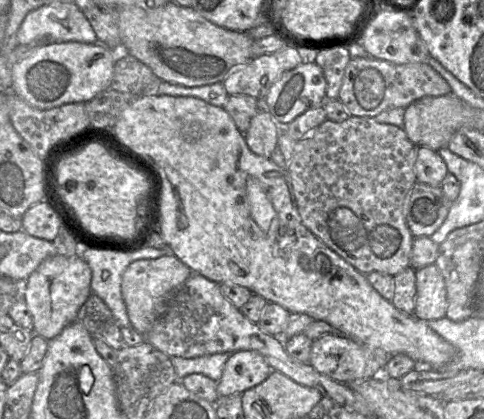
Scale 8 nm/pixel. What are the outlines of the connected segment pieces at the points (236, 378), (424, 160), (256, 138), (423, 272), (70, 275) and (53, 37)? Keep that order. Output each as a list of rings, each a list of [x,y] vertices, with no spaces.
[[[239,350],[231,353],[224,365],[223,374],[217,383],[217,392],[226,398],[243,393],[260,383],[270,374],[272,368],[265,358],[253,350]]]
[[[417,147],[415,174],[417,182],[440,186],[448,174],[448,169],[437,151],[427,147]]]
[[[265,108],[255,114],[245,135],[250,150],[256,155],[270,158],[277,149],[281,127]]]
[[[431,264],[415,270],[417,293],[414,317],[422,321],[444,318],[448,307],[447,292],[438,267]]]
[[[56,254],[45,259],[25,282],[21,282],[21,299],[26,303],[32,319],[33,331],[47,340],[57,337],[76,320],[79,309],[91,292],[92,271],[78,255]]]
[[[73,2],[42,6],[29,12],[18,30],[17,42],[22,46],[98,43],[89,21]]]

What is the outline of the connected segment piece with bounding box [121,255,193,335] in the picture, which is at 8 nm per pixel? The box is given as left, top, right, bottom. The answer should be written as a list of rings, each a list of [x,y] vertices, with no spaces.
[[[175,255],[132,262],[124,271],[121,283],[121,293],[131,326],[140,334],[147,334],[164,313],[161,303],[165,294],[175,287],[180,288],[192,273],[191,269]]]

